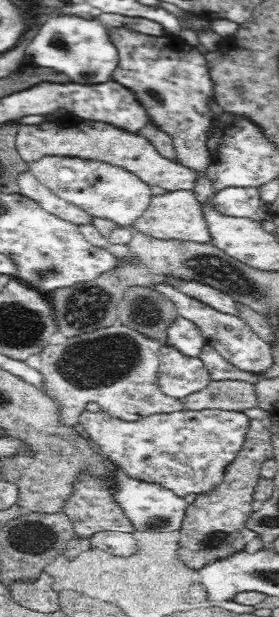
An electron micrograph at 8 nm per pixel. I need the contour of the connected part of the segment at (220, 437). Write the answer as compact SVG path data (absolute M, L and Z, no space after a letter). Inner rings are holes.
M82 408L78 423L104 450L109 460L120 466L128 475L150 483L157 483L184 498L189 493L205 492L215 486L217 479L221 478L221 471L231 459L234 459L235 453L242 445L246 431L246 418L248 418L246 415L237 411L185 409L174 412L172 415L149 415L140 421L128 423L106 412L92 412Z

